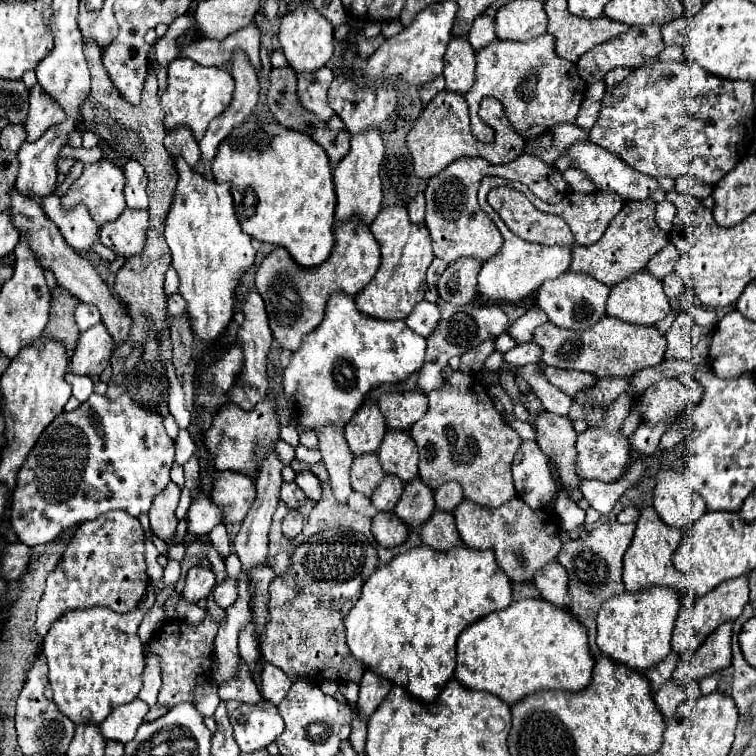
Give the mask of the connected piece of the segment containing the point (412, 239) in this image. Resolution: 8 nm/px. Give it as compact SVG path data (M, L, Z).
M389 207L383 209L377 219L371 223L371 233L381 245L381 267L373 281L355 295L355 305L361 313L373 319L405 319L413 311L413 307L423 301L427 283L425 271L433 261L431 237L425 225L413 225L409 221L405 207Z

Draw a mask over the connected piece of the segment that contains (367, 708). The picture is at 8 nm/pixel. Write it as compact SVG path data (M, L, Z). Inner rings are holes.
M365 671L363 681L361 681L359 699L357 699L357 709L359 709L359 713L363 713L365 721L369 719L371 713L375 713L375 709L381 705L381 701L385 699L385 695L389 693L391 687L393 685L387 679L383 679L371 671Z

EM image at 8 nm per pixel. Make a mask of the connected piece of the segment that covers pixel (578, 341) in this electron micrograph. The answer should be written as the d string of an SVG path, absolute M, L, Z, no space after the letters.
M605 315L599 323L595 323L593 327L585 331L567 331L551 323L543 323L533 331L531 341L541 347L543 351L541 361L545 361L547 365L559 367L559 369L585 371L595 377L633 375L635 371L657 365L665 359L663 357L665 355L665 335L657 333L655 327L629 325L609 315Z

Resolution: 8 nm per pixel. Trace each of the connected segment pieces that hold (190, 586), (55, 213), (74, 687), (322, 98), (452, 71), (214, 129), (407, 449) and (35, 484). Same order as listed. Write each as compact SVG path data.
M193 565L187 571L187 579L185 579L185 589L183 589L183 597L191 603L197 603L199 599L207 597L211 593L215 585L215 577L213 571L203 567L203 565Z
M49 195L42 199L41 207L45 215L59 227L65 241L79 253L93 251L95 241L99 239L99 227L91 219L87 207L77 205L71 211L61 209L61 200L57 195Z
M149 589L145 599L139 603L137 609L129 613L115 613L111 609L95 607L95 609L81 609L81 611L69 611L65 613L59 623L53 623L45 641L43 641L43 655L47 657L49 665L49 681L53 687L53 703L57 709L67 715L75 725L79 723L93 723L99 725L115 707L129 703L137 697L141 689L141 673L145 669L143 659L143 645L137 635L137 627L147 613L149 607L153 607L155 595Z
M323 67L315 73L297 73L297 97L301 105L323 121L329 121L335 115L327 103L327 89L333 77L335 75L329 67Z
M451 39L445 51L445 67L443 77L447 81L447 89L453 93L467 93L473 85L475 71L475 51L467 39Z
M235 53L231 61L231 75L235 79L235 95L227 111L219 115L219 119L211 121L211 127L207 129L205 137L199 141L201 159L205 163L205 177L213 179L211 175L211 161L217 153L219 143L235 129L239 127L255 109L259 99L259 79L257 71L251 67L247 55Z
M387 431L379 447L379 461L387 475L395 475L403 483L419 477L417 445L405 431Z
M93 393L91 399L81 403L79 409L61 413L35 443L29 459L19 471L17 487L13 491L11 527L25 545L35 547L51 543L61 531L81 525L83 521L97 519L113 509L127 511L131 517L149 513L155 495L159 495L171 481L169 471L173 459L175 447L167 437L159 415L139 407L127 393L119 395L115 401Z

